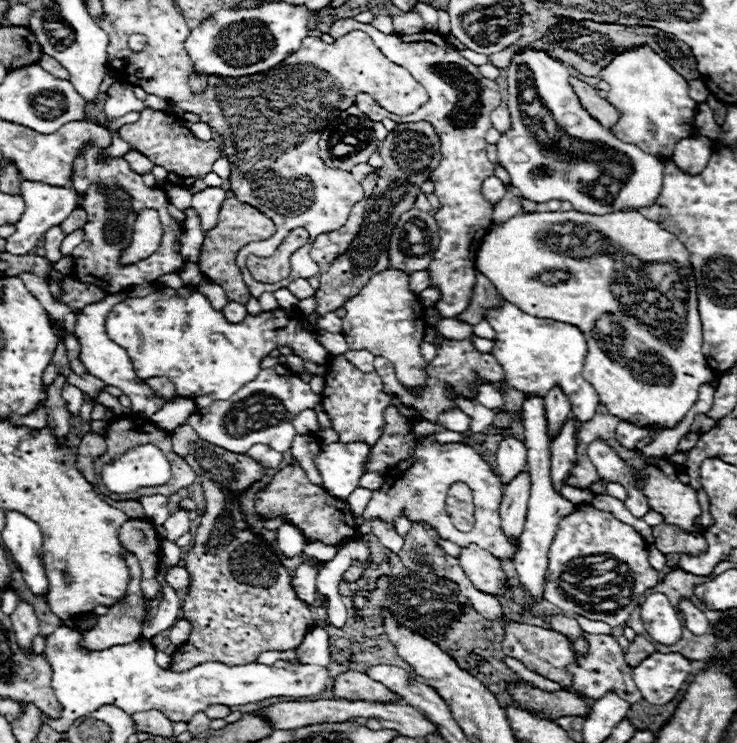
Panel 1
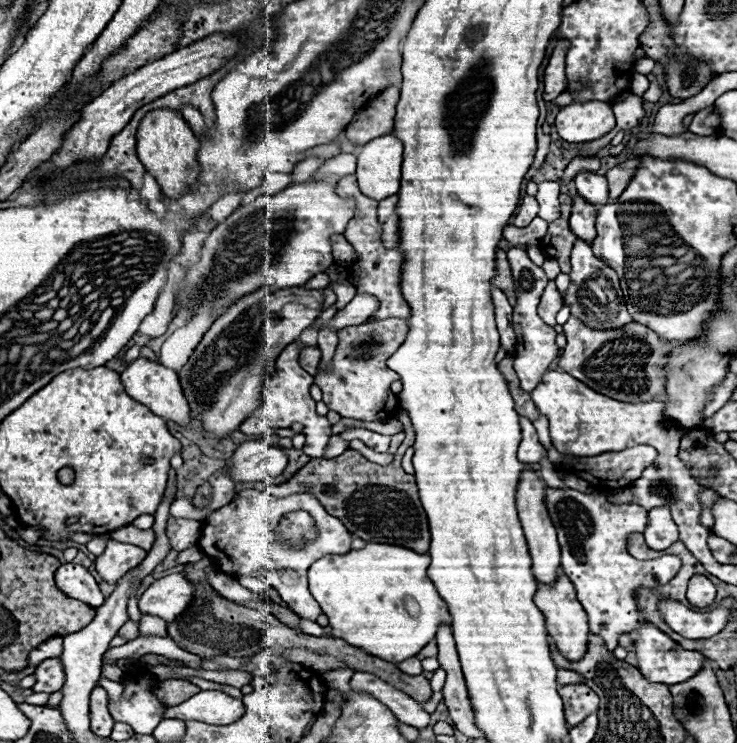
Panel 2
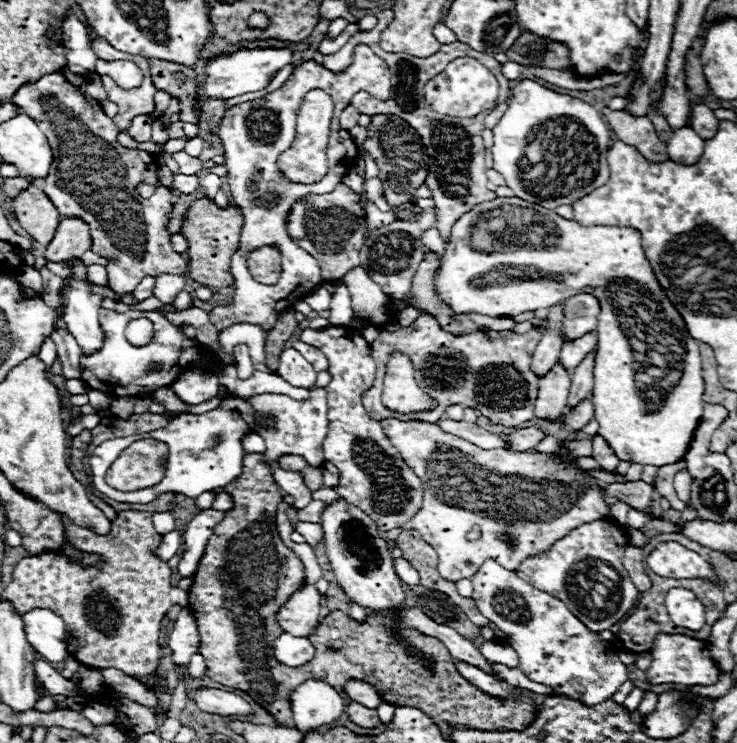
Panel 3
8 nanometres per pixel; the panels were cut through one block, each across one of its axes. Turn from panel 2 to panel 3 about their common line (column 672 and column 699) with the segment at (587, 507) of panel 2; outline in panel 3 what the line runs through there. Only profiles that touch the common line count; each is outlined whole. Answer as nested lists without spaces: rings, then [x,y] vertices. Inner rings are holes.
[[[663,542],[650,552],[646,564],[664,578],[708,578],[716,580],[710,564],[699,554],[677,542]]]

